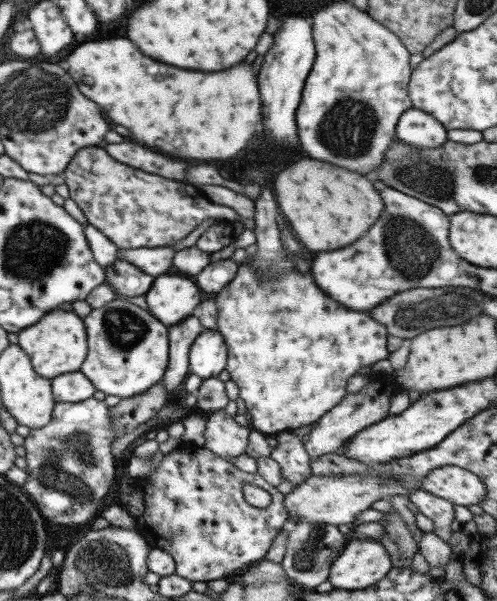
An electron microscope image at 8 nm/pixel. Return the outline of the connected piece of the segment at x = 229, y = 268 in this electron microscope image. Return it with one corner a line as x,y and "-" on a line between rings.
230,257
210,262
195,275
195,283
199,289
203,289
207,293
209,291
217,293
233,279
239,264

